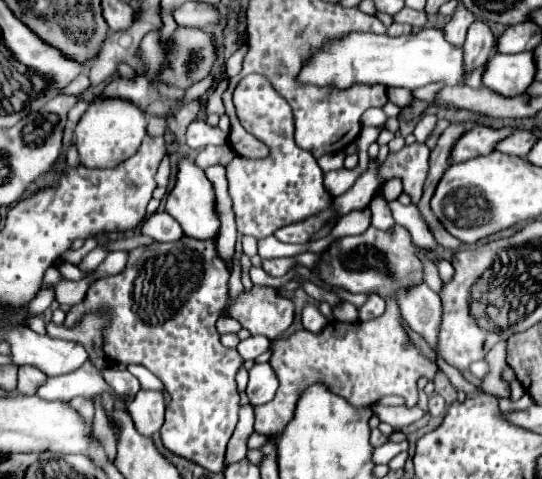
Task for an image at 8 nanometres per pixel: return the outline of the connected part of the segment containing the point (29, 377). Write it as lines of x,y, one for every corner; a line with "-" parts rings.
22,365
18,367
18,391
22,395
36,395
38,387
46,381
46,375
36,367

